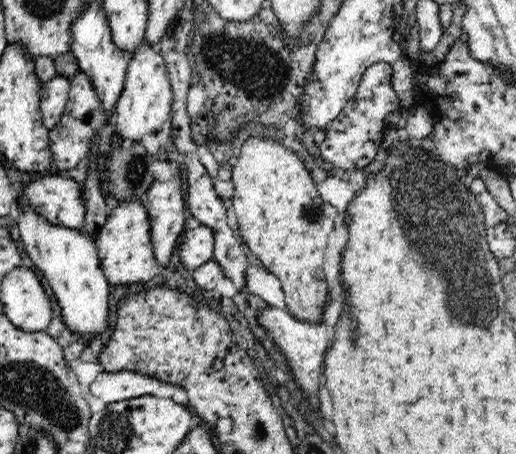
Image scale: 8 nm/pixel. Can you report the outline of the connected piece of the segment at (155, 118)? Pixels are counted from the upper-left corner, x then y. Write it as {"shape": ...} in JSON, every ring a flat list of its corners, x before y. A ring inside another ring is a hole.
{"shape":[[143,41,139,51,129,61,123,91,114,109,116,131,120,134,120,140,141,141,148,133,161,131,162,121,167,117,171,118,172,101,172,85,165,61,156,47]]}

